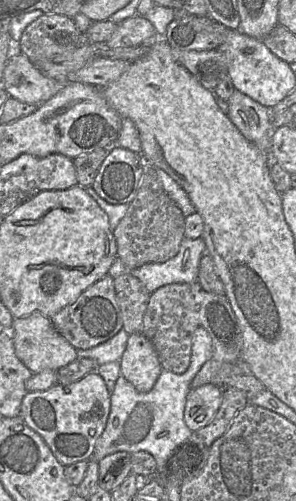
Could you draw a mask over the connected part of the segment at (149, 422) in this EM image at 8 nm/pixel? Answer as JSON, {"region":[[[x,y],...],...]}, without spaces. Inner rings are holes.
{"region":[[[198,327],[193,335],[191,361],[182,374],[162,370],[151,391],[138,392],[122,375],[116,381],[110,397],[110,413],[104,432],[98,439],[91,459],[96,461],[116,453],[130,454],[145,451],[156,460],[157,470],[165,466],[173,452],[191,435],[192,431],[184,421],[184,410],[191,383],[202,366],[212,356],[212,339],[203,327]]]}

